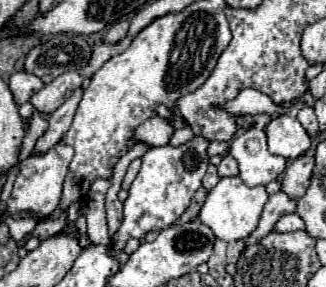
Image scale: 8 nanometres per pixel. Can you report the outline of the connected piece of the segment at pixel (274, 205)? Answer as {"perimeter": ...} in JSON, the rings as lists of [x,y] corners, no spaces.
{"perimeter":[[[278,191],[276,195],[272,195],[264,207],[264,213],[260,217],[260,223],[258,227],[248,235],[248,239],[244,239],[244,245],[250,247],[252,243],[258,243],[264,235],[272,233],[274,231],[274,225],[276,221],[282,217],[282,215],[288,215],[288,213],[294,213],[296,211],[296,201],[292,201],[286,193]]]}

